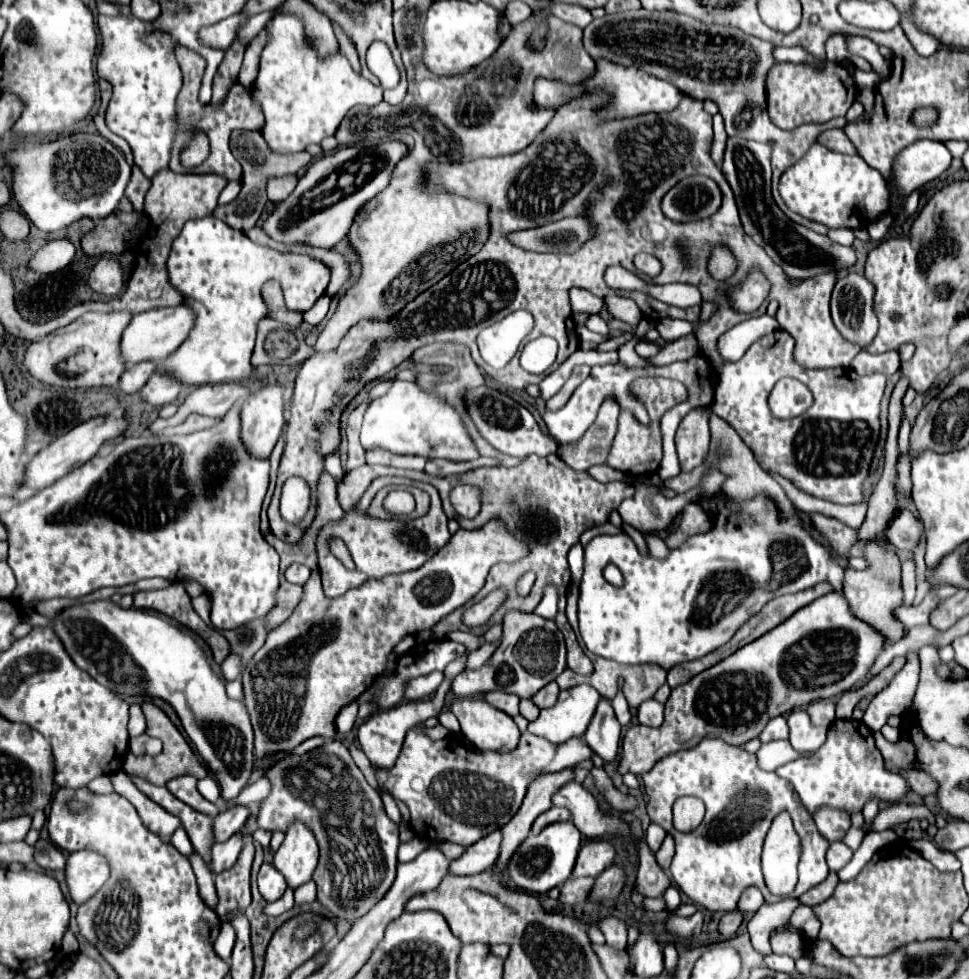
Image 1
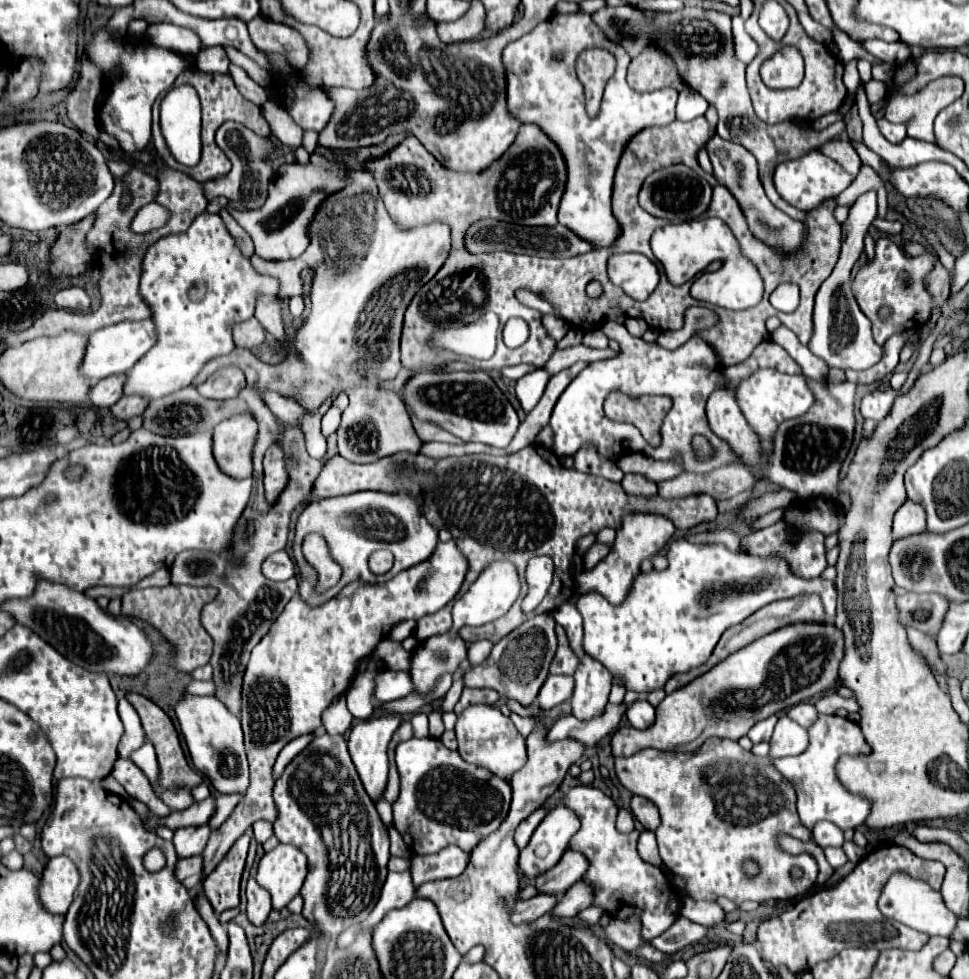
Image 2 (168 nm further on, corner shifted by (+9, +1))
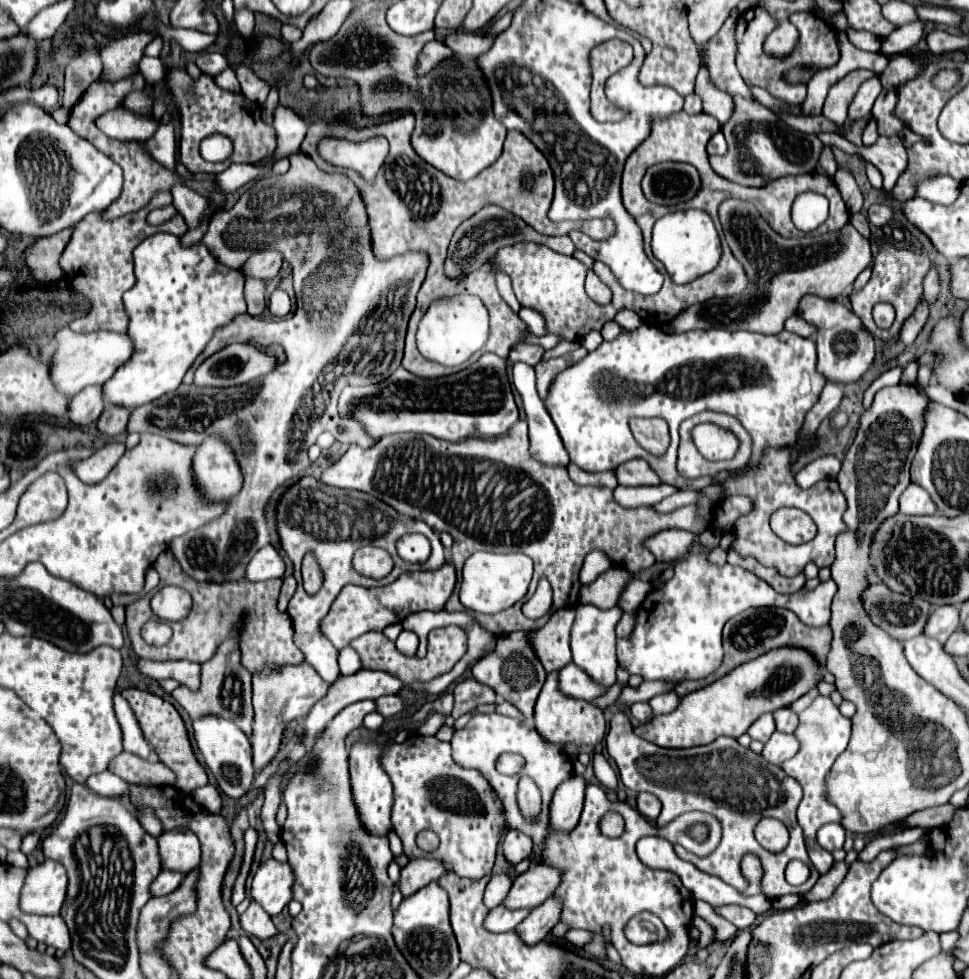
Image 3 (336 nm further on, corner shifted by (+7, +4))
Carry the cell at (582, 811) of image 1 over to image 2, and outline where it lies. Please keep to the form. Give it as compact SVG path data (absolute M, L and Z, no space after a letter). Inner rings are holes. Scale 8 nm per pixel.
M576 785L566 793L564 801L572 811L576 811L576 815L582 821L582 827L572 837L568 849L580 851L582 855L586 855L590 863L582 881L588 883L594 891L592 905L604 909L604 913L608 913L612 919L628 921L636 917L640 921L640 937L644 943L638 949L628 951L628 955L632 955L634 959L644 959L648 963L668 961L670 955L654 949L650 941L660 933L664 933L680 917L680 907L672 907L672 891L666 873L658 871L658 867L648 865L640 859L636 851L636 841L640 831L634 829L632 833L626 835L618 833L614 825L618 807L608 795L604 795L596 787Z

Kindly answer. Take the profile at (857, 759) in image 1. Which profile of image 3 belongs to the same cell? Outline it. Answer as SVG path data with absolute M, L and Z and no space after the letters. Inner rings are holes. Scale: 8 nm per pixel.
M818 696L804 712L800 712L800 724L796 728L796 738L800 740L800 750L794 758L786 760L782 764L782 770L792 776L794 780L800 782L802 790L804 790L804 798L798 806L798 824L804 830L806 836L806 848L808 848L808 856L812 860L812 864L818 868L820 874L826 874L832 866L832 854L828 850L824 850L818 842L816 842L816 832L822 824L828 822L840 822L842 820L842 812L828 802L828 792L826 792L826 774L830 772L834 760L846 750L848 740L850 740L850 720L846 716L840 714L840 710L832 704L830 698L826 696Z

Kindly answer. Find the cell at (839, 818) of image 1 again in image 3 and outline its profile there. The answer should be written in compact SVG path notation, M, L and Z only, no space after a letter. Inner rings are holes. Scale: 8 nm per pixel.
M824 824L824 826L818 830L816 840L818 840L818 844L820 844L824 850L832 852L832 850L836 850L836 848L842 848L842 844L844 844L844 834L846 834L846 830L844 830L840 824Z

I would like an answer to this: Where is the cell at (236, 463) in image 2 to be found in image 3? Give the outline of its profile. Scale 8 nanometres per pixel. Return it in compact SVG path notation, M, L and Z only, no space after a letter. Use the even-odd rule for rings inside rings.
M210 434L198 446L194 472L198 476L196 480L200 480L200 488L204 488L204 494L212 500L232 498L240 492L244 484L236 454L224 442L224 438L216 434Z

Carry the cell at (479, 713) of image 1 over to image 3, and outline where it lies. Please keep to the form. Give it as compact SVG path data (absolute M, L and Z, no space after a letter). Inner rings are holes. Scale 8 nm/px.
M498 712L472 716L472 720L462 730L456 730L454 732L454 738L452 738L450 744L452 744L452 752L454 752L456 764L460 764L462 768L476 768L492 784L492 788L496 790L496 794L504 802L506 826L512 828L512 830L528 832L532 836L532 840L534 840L534 848L540 848L542 842L544 842L544 828L548 828L550 800L552 800L556 788L574 774L574 768L572 768L572 762L570 762L568 754L562 752L560 748L556 748L554 744L544 744L544 740L540 740L540 734L532 726L528 726L524 722L518 722L514 718L502 716ZM504 752L516 752L516 754L524 756L526 758L524 776L530 776L536 782L536 786L540 788L540 794L542 794L542 810L540 810L540 814L534 820L524 818L522 812L520 812L520 808L518 808L516 794L518 794L520 774L516 774L516 776L502 776L496 770L496 760Z

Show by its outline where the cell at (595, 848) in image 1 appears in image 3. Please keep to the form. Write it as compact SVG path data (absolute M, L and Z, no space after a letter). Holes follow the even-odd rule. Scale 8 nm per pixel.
M536 862L532 868L528 868L514 880L510 894L504 900L504 906L506 908L540 906L546 898L550 898L556 892L556 888L562 882L562 874L564 872L556 866Z

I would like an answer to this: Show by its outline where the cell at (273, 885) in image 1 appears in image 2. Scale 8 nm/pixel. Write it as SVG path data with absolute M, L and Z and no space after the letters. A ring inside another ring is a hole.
M254 875L248 879L246 899L248 899L248 907L246 907L248 921L256 927L262 927L268 919L268 913L272 911L272 905L270 905L270 895L256 883Z

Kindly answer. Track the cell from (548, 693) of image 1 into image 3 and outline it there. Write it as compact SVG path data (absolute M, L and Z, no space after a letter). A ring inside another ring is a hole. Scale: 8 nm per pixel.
M568 664L568 668L560 670L560 692L568 698L576 698L576 700L592 700L600 694L606 692L606 688L596 688L596 684L592 684L592 680L588 680L588 676L584 676L584 672L580 672L580 668L576 668L576 664Z

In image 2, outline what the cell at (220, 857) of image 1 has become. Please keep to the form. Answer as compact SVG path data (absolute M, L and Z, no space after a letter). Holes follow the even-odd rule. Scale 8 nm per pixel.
M190 857L190 859L178 859L176 863L176 879L190 891L192 887L196 887L196 883L200 883L202 877L202 857Z

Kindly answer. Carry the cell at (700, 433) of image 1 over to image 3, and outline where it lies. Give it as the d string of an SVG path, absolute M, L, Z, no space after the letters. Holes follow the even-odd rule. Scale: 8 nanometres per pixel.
M630 460L630 462L620 464L616 468L616 478L618 478L618 484L624 484L624 486L658 484L660 482L658 476L656 476L656 472L644 460Z

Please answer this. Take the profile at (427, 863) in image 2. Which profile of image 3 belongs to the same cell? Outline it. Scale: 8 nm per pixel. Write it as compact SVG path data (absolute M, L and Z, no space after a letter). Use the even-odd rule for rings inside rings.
M412 858L404 868L400 876L400 892L402 896L410 896L424 888L426 884L438 880L446 872L446 866L442 860L430 860L430 858Z

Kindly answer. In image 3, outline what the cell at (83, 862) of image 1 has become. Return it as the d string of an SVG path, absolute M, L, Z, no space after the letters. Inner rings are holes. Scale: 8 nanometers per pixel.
M44 860L36 868L28 870L28 880L20 896L20 908L32 914L56 916L66 900L68 874L56 860Z

